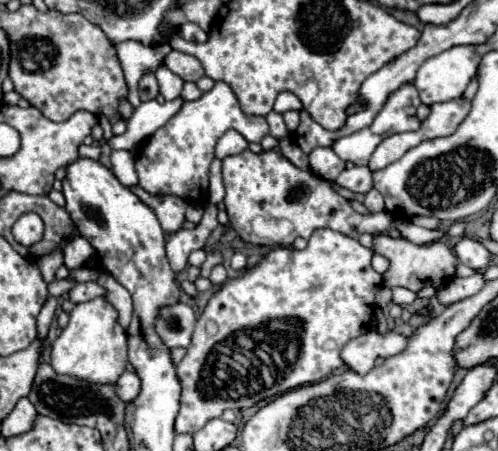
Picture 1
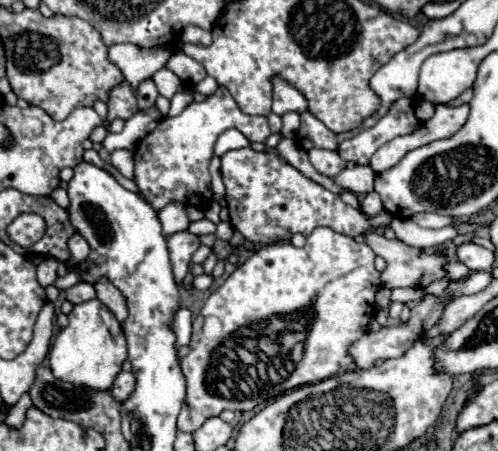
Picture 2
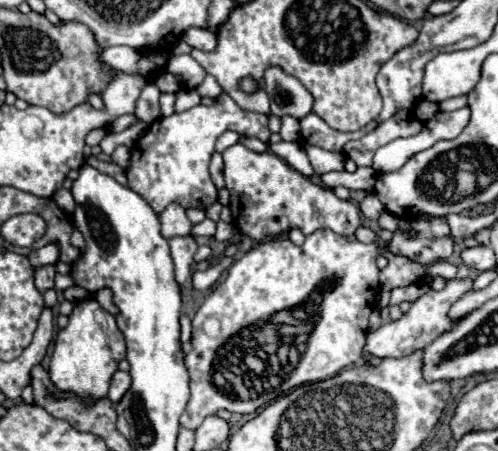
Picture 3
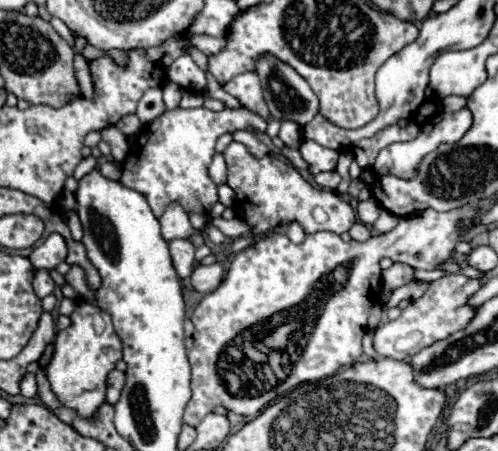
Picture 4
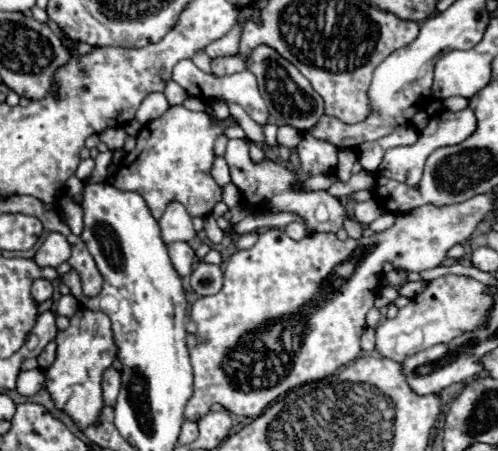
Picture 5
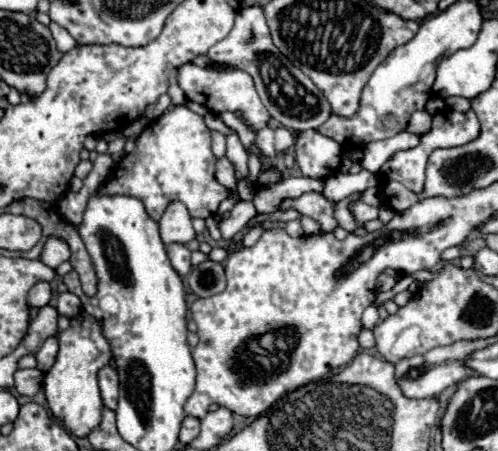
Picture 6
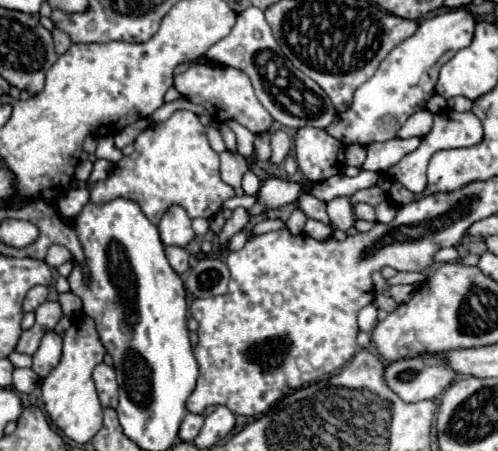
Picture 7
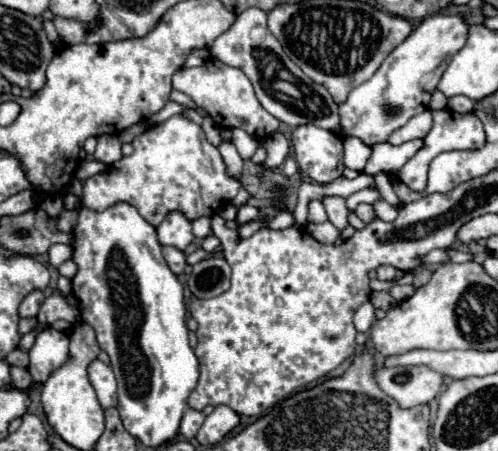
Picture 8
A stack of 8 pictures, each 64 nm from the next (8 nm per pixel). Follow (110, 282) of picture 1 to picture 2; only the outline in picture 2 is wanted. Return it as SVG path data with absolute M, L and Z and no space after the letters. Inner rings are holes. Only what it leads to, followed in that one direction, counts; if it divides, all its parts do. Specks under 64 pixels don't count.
M100 280L96 286L96 298L122 322L128 316L126 310L126 298L122 296L122 292L118 288L114 288L108 280Z

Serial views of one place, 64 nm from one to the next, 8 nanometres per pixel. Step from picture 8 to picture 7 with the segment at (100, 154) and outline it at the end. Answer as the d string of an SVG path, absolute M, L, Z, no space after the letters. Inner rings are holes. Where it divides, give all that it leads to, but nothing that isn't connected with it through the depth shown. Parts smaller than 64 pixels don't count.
M100 136L100 138L98 138L96 158L108 160L108 162L118 162L118 160L122 158L122 152L114 146L114 138L112 138L112 136Z

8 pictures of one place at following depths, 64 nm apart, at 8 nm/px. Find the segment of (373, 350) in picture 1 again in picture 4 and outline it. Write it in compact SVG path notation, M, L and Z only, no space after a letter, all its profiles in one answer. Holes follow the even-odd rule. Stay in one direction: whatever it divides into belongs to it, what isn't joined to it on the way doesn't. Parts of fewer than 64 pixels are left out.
M448 274L448 276L442 276L434 282L430 282L424 296L410 302L396 320L390 320L376 328L376 332L374 332L376 352L380 356L388 356L388 358L406 362L410 356L414 356L422 348L426 348L438 340L446 340L460 328L468 326L472 316L476 316L476 308L472 308L468 304L468 300L470 300L470 296L474 296L480 290L480 286L482 286L480 280L472 280L462 274Z

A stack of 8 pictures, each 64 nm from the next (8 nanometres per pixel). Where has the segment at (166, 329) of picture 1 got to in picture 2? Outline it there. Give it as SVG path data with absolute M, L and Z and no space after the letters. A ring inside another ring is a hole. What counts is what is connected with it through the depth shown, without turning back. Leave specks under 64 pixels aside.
M180 308L174 316L174 332L176 332L176 346L184 346L190 342L190 332L192 332L192 316L186 308Z

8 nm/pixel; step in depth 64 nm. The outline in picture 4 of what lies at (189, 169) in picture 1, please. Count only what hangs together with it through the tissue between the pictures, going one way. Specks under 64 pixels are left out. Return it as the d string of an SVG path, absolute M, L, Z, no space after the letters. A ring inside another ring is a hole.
M206 108L168 110L158 120L144 126L136 136L134 146L124 162L120 184L140 192L148 200L156 218L164 214L170 202L178 202L186 212L208 214L210 206L218 202L218 186L208 176L208 166L216 152L214 144L222 134L234 130L264 132L266 120L246 108L224 108L224 112L212 112Z

